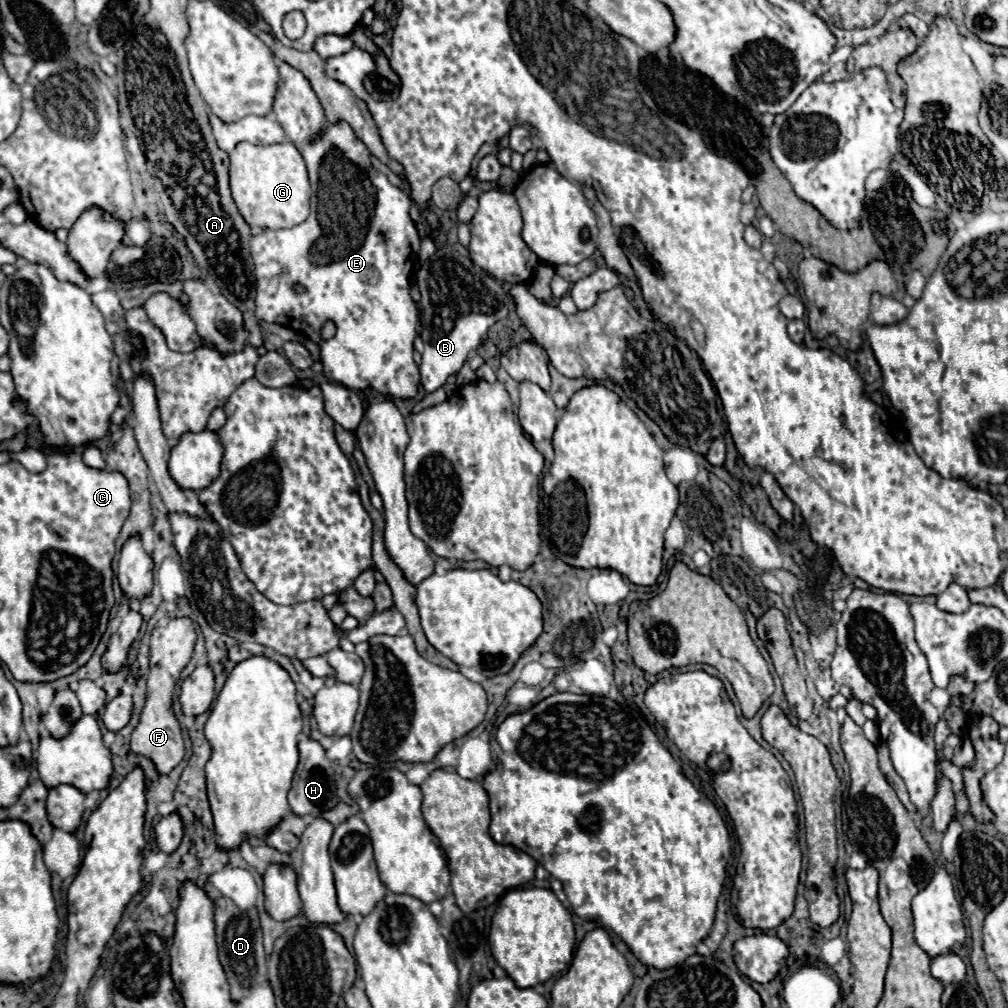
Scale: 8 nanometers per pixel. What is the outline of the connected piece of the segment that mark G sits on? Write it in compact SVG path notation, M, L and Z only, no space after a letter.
M286 141L284 145L252 145L238 143L230 153L230 189L240 215L264 229L288 229L302 223L310 209L310 181L302 155Z

